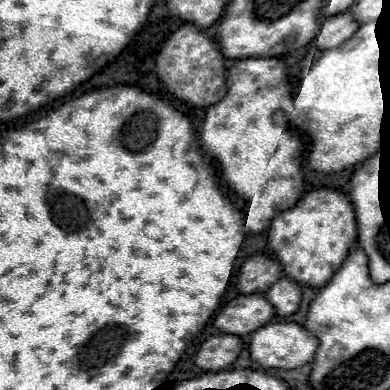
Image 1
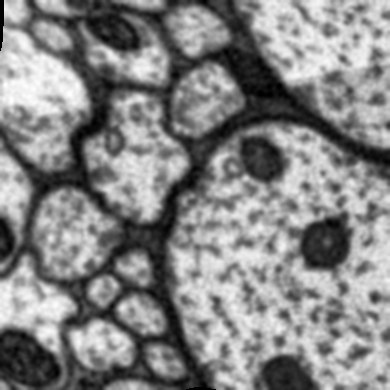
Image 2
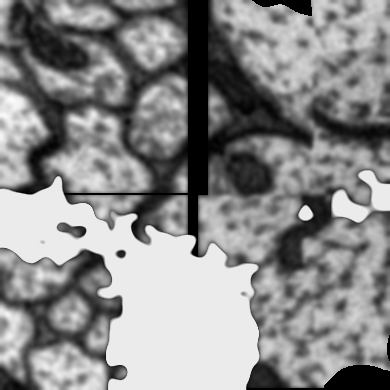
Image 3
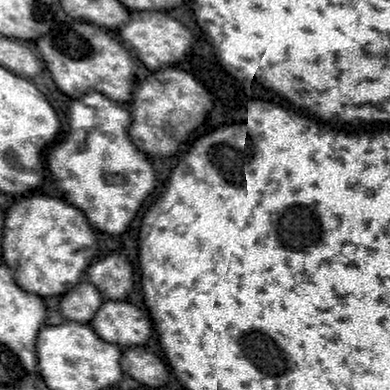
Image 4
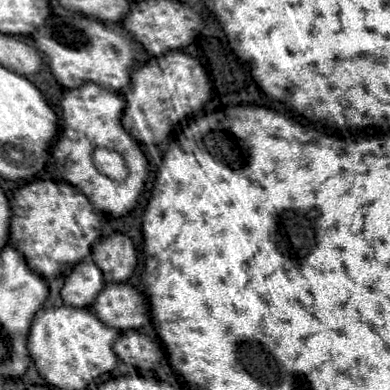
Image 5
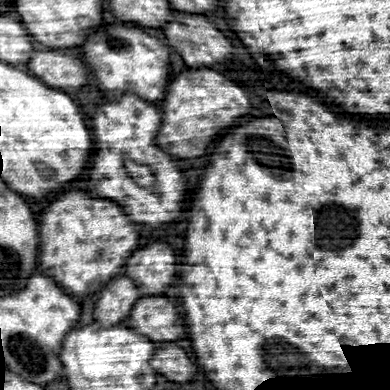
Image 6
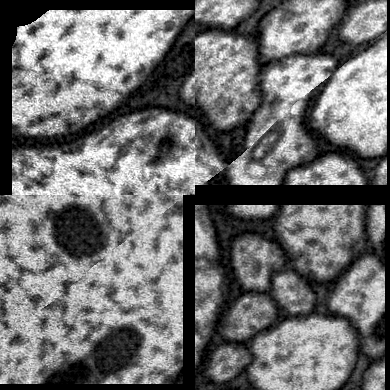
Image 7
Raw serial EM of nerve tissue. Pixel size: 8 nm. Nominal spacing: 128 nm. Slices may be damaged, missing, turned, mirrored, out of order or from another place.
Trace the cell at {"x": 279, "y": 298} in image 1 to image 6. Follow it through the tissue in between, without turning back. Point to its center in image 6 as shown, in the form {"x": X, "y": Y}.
{"x": 117, "y": 301}

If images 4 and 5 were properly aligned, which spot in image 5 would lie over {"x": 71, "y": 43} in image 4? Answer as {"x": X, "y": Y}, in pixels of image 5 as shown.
{"x": 70, "y": 38}

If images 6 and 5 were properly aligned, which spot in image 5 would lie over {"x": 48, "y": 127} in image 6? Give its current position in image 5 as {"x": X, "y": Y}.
{"x": 9, "y": 111}

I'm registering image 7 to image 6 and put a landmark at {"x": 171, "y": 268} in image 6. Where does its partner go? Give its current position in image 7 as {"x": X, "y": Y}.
{"x": 238, "y": 272}

